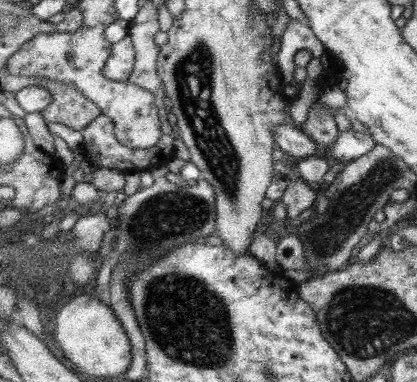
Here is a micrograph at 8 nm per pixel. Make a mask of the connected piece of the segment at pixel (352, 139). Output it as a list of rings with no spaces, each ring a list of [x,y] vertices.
[[[353,129],[343,130],[337,135],[331,154],[339,164],[345,165],[353,159],[367,154],[375,146],[376,142],[369,133],[358,132]]]

